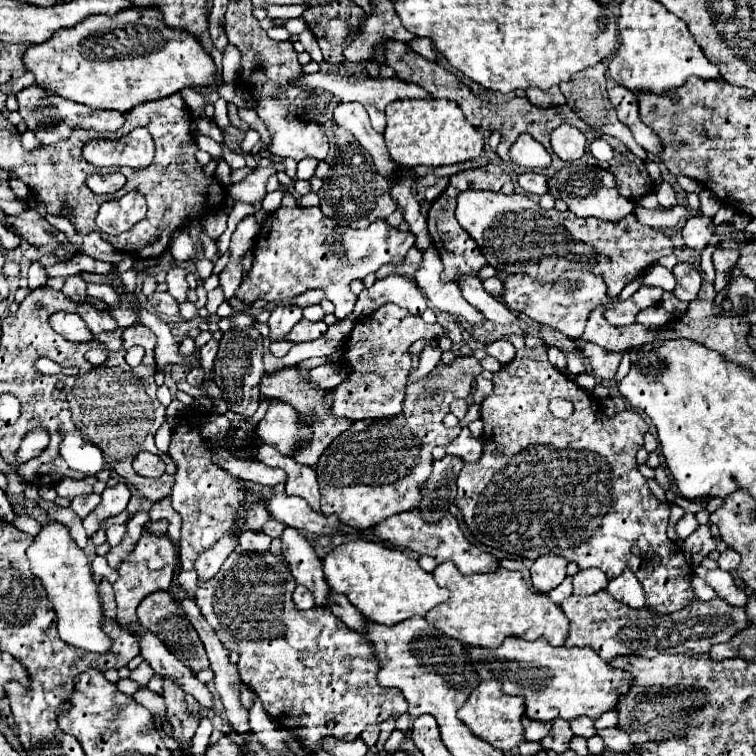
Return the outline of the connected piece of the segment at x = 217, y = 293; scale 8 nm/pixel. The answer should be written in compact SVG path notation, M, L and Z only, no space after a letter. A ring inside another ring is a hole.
M218 286L218 288L214 288L212 292L208 292L206 310L208 310L210 314L214 314L214 312L216 312L216 308L218 308L222 302L224 302L224 292L222 292L222 286Z

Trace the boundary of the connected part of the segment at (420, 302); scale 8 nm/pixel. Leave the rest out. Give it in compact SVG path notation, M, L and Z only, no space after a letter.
M392 274L386 280L378 280L372 288L362 290L354 308L354 318L364 318L386 302L394 302L412 314L422 314L426 310L426 298L422 296L418 284Z

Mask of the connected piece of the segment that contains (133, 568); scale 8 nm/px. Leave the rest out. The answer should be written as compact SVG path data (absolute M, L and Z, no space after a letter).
M142 528L142 536L134 548L134 552L122 562L122 566L118 568L118 580L112 584L114 586L114 594L116 594L116 604L118 604L118 624L126 626L126 628L136 628L138 626L138 618L136 618L136 608L140 604L140 600L156 590L168 590L174 578L174 572L178 568L178 552L176 552L176 544L170 540L168 532L160 534L160 538L156 538L156 534L148 534L148 528Z

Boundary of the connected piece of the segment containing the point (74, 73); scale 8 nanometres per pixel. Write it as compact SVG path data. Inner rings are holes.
M148 8L122 10L114 18L86 18L80 26L60 30L40 46L28 46L22 62L26 72L34 74L36 84L52 90L52 94L122 114L136 104L170 96L186 86L208 86L216 74L212 56L194 36L168 28L160 12Z

